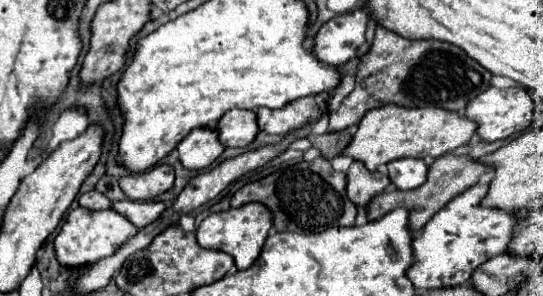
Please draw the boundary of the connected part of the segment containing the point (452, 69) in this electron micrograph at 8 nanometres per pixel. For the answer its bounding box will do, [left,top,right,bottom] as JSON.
[328,26,492,132]

